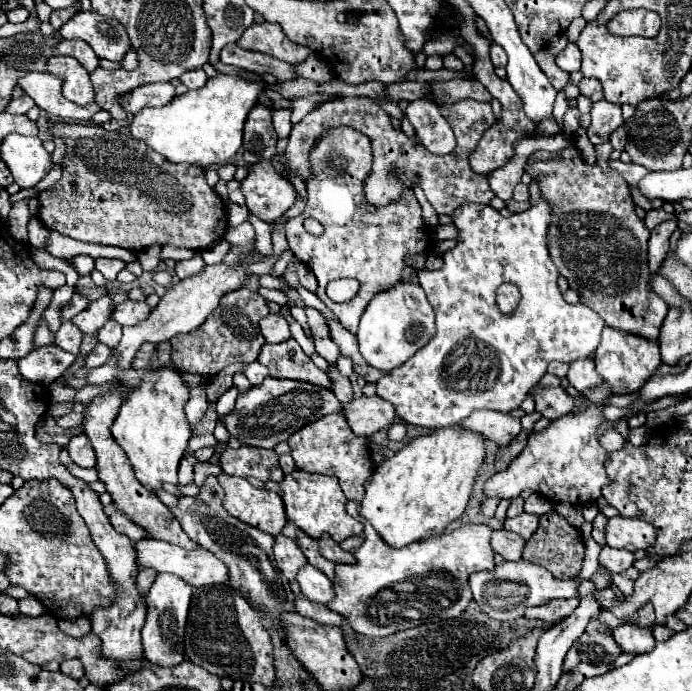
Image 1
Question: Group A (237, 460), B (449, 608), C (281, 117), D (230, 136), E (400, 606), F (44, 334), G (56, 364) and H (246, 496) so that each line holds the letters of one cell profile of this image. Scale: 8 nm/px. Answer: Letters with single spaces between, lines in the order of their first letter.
A
B E
C
D
F
G
H

